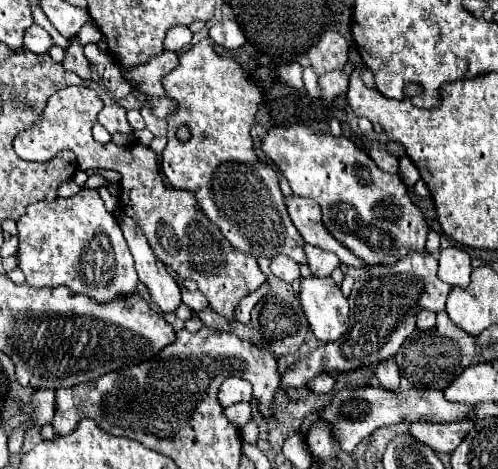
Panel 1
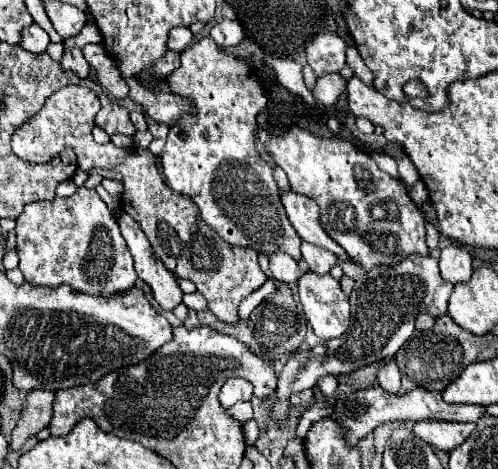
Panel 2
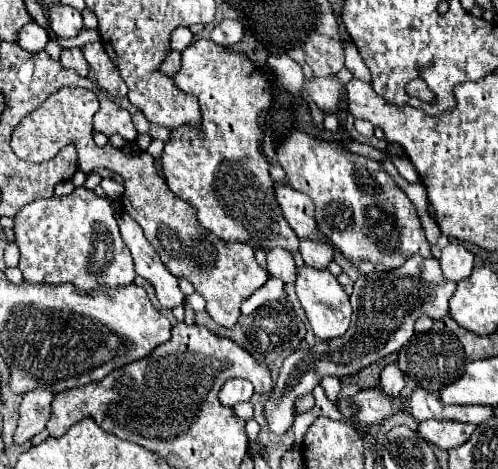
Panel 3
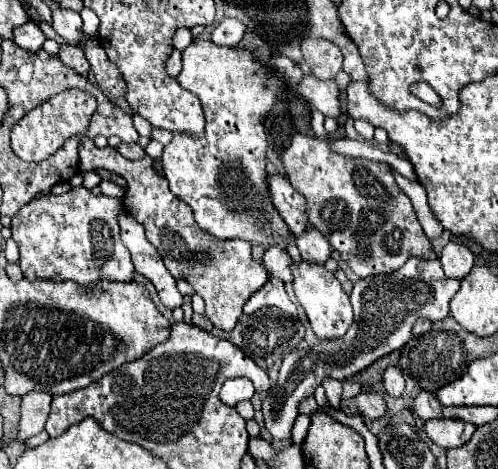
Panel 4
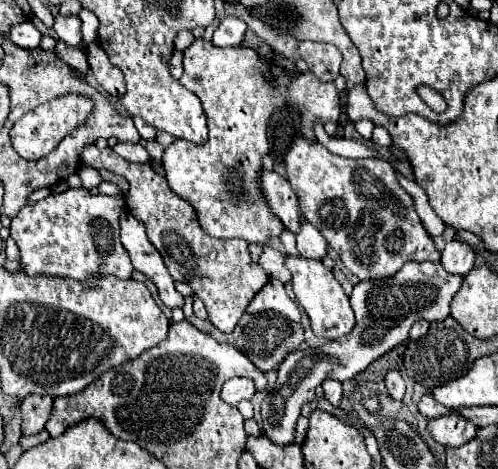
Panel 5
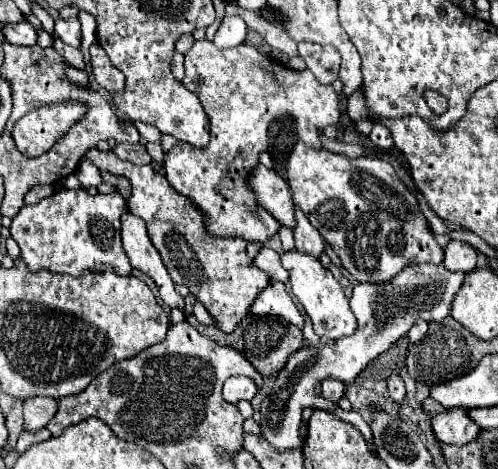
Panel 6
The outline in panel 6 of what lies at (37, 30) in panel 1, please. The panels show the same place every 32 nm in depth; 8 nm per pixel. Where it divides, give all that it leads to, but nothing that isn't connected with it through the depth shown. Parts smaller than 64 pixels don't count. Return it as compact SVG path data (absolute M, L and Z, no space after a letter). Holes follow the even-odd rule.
M20 22L20 24L10 24L4 28L4 36L8 42L18 44L18 46L34 46L38 42L38 32L30 22Z

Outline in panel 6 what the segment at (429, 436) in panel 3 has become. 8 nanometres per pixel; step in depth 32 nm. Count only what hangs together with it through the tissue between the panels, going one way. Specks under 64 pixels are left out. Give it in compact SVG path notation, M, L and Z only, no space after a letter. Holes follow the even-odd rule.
M452 408L440 416L434 416L430 428L440 444L454 444L454 446L464 446L472 442L480 432L480 428L468 418L466 410L462 408Z

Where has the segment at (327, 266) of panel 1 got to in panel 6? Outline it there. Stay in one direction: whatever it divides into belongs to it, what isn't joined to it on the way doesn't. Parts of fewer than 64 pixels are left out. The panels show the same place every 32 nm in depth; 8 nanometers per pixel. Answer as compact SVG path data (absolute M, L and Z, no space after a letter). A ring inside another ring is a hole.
M296 210L296 230L294 230L294 240L296 240L296 250L310 254L314 258L320 258L320 254L324 254L324 238L320 236L320 232L308 222L308 218L304 216L304 212Z

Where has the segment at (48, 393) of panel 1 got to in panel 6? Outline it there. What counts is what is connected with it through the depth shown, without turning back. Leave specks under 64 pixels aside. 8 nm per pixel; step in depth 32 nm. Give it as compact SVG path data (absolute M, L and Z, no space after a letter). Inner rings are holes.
M34 396L24 400L24 428L30 432L42 430L56 414L56 400L48 396Z

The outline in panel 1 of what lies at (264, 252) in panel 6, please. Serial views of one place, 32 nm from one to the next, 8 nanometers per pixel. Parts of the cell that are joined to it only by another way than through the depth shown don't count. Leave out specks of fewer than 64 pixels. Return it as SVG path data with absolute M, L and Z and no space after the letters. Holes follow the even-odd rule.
M278 254L276 258L272 258L272 262L270 262L270 272L272 272L274 276L278 276L280 280L284 280L284 282L294 282L294 280L300 278L300 268L298 268L298 264L296 264L292 258L284 256L284 254Z

